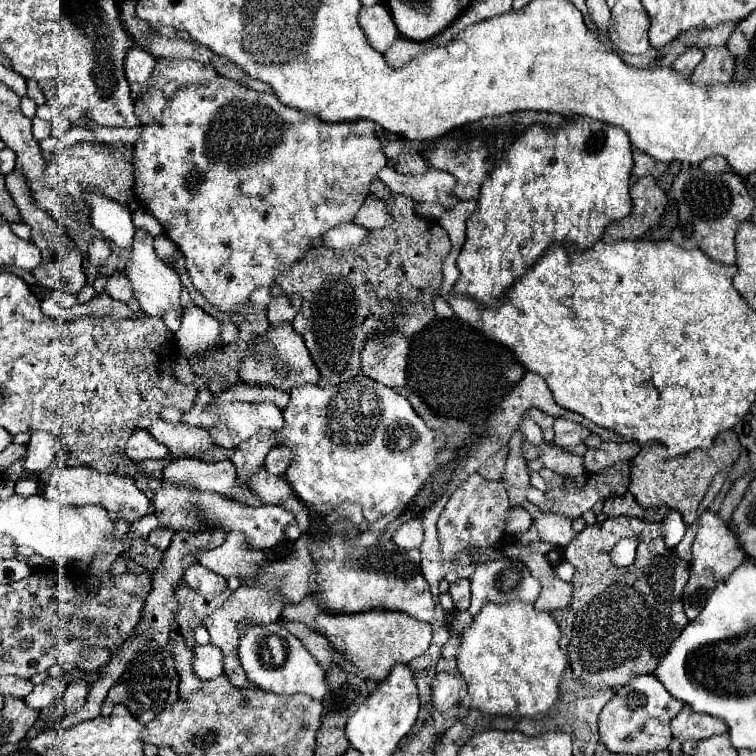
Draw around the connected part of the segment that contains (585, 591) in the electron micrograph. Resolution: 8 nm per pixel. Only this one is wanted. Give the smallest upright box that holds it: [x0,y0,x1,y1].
[565,517,689,687]

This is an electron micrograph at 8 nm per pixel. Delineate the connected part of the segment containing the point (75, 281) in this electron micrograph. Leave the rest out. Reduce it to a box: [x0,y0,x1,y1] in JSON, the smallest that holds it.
[5,171,87,295]

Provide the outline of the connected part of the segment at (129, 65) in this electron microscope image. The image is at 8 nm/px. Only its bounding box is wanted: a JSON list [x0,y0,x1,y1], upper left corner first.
[125,47,155,101]

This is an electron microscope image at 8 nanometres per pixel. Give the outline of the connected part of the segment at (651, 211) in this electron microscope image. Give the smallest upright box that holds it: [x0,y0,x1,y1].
[603,177,667,243]

